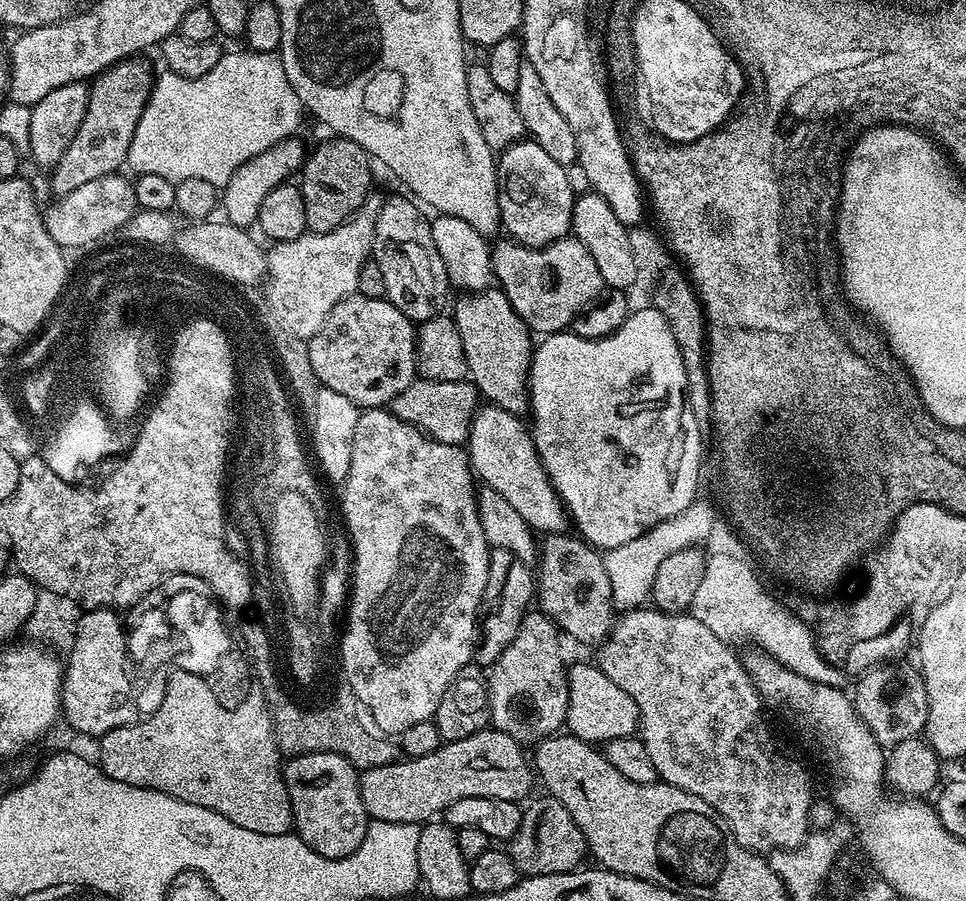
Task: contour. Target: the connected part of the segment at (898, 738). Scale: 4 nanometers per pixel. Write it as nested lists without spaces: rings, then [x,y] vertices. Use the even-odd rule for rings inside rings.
[[[900,662],[878,665],[855,682],[854,703],[860,720],[870,726],[880,747],[887,750],[923,733],[928,721],[928,695],[926,686],[915,667],[903,668]]]

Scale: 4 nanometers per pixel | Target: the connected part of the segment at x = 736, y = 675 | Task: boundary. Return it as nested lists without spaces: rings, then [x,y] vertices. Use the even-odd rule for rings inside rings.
[[[639,606],[619,613],[612,631],[599,645],[600,653],[594,657],[594,663],[639,706],[642,739],[663,783],[678,786],[678,790],[686,790],[702,798],[702,802],[710,802],[718,814],[726,817],[736,841],[751,852],[769,854],[776,849],[796,849],[810,833],[812,780],[798,761],[780,752],[764,721],[765,701],[749,678],[741,657],[732,651],[718,634],[702,626],[691,614]]]

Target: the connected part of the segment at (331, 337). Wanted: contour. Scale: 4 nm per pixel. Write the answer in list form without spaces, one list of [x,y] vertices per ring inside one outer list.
[[[359,294],[347,296],[346,299],[340,300],[334,306],[334,310],[330,310],[330,314],[326,318],[327,327],[324,327],[320,336],[316,337],[315,343],[312,343],[312,364],[315,364],[316,372],[323,377],[323,387],[335,390],[337,394],[343,394],[345,398],[350,398],[350,402],[354,402],[357,408],[363,410],[365,408],[382,408],[391,405],[394,398],[398,398],[398,394],[402,394],[402,390],[406,390],[406,386],[410,386],[413,380],[417,379],[416,371],[416,333],[417,325],[413,321],[406,318],[406,314],[402,314],[402,310],[398,310],[391,302],[385,298],[366,298]]]

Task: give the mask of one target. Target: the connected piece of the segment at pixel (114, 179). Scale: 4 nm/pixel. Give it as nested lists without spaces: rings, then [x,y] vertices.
[[[113,174],[94,178],[94,182],[86,182],[78,186],[78,190],[70,190],[70,194],[59,197],[43,213],[44,228],[54,238],[54,242],[63,245],[92,246],[95,240],[100,240],[110,232],[116,233],[123,229],[127,220],[138,211],[132,180],[129,177]]]

